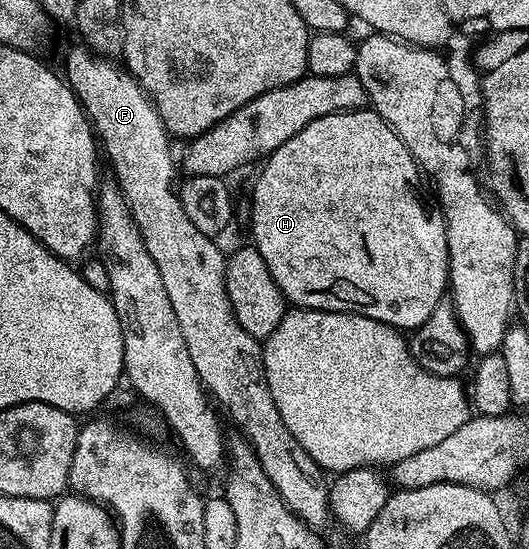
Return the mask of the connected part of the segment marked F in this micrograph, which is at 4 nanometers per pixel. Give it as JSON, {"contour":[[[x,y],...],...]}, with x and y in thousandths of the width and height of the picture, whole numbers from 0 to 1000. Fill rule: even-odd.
{"contour":[[[157,82],[136,86],[129,93],[129,137],[125,135],[125,149],[136,166],[144,171],[151,184],[153,195],[159,197],[161,209],[166,211],[183,248],[187,266],[204,281],[204,297],[212,302],[216,332],[227,342],[229,352],[238,359],[238,366],[246,373],[246,388],[253,388],[253,403],[261,410],[261,424],[268,424],[268,439],[276,446],[276,455],[282,457],[284,468],[291,468],[291,483],[299,483],[299,497],[306,505],[306,519],[314,519],[314,536],[321,539],[321,556],[329,563],[329,577],[336,577],[336,592],[344,599],[344,614],[352,614],[352,636],[359,636],[359,658],[367,658],[367,672],[374,679],[378,696],[386,699],[395,721],[420,743],[422,754],[440,763],[450,776],[456,778],[459,798],[467,800],[469,807],[480,818],[480,825],[488,832],[488,840],[495,847],[495,854],[503,862],[503,869],[510,869],[510,876],[518,883],[518,891],[526,891],[526,898],[533,905],[533,913],[541,913],[541,920],[552,933],[580,953],[592,964],[607,964],[618,953],[624,953],[624,933],[620,929],[620,889],[618,878],[611,880],[603,872],[609,865],[607,852],[597,849],[597,842],[586,832],[586,825],[578,825],[578,818],[571,811],[563,811],[563,803],[556,796],[556,789],[548,789],[548,781],[541,781],[541,767],[533,767],[533,752],[526,752],[526,738],[518,738],[518,723],[510,716],[510,701],[499,685],[499,641],[493,627],[473,607],[465,607],[465,599],[457,599],[457,592],[450,592],[450,577],[442,577],[442,563],[435,556],[435,541],[427,534],[427,512],[423,510],[423,483],[427,477],[425,459],[416,459],[416,450],[406,434],[389,424],[382,424],[369,413],[367,403],[359,403],[359,395],[352,395],[352,381],[344,381],[344,366],[336,353],[335,335],[325,335],[325,324],[331,322],[333,311],[336,319],[336,304],[325,299],[325,268],[318,262],[321,255],[321,240],[310,230],[306,213],[299,206],[299,199],[287,188],[285,177],[272,168],[265,158],[259,144],[246,135],[233,120],[217,122],[210,106],[195,100],[181,100],[166,91]]]}

